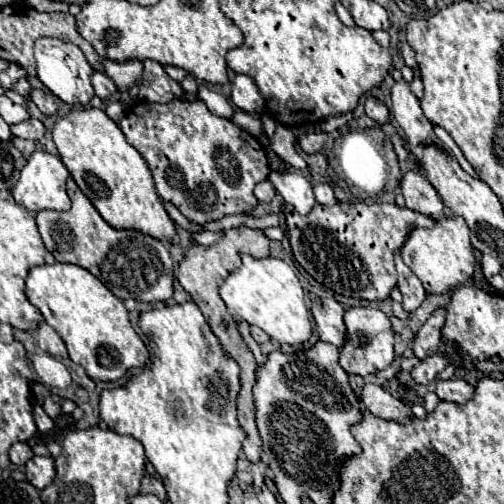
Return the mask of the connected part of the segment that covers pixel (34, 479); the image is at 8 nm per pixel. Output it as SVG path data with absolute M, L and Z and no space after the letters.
M33 457L25 465L25 475L35 489L45 489L55 479L55 463L51 457Z

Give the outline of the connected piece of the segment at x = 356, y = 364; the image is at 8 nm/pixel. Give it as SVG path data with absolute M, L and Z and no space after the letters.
M353 307L345 313L347 325L347 343L339 353L339 363L347 373L369 375L381 369L387 369L393 361L393 329L385 313L371 307Z

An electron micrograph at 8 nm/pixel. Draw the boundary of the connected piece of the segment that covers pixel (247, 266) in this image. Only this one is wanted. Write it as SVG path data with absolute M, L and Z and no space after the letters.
M243 255L243 265L221 285L221 299L235 317L245 319L249 325L261 327L277 343L301 345L307 343L313 333L303 287L295 271L281 259L253 259L251 255Z

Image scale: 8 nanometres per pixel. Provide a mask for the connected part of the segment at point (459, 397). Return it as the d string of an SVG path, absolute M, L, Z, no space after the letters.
M449 379L449 381L437 381L435 393L443 401L465 403L475 395L475 389L469 383L465 383L463 379Z

